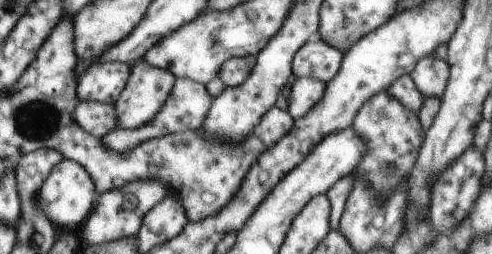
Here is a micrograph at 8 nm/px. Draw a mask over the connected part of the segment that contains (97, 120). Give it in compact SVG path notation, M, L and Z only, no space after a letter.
M97 101L78 102L73 111L73 118L86 133L96 139L102 139L118 128L118 115L114 111L114 104Z

